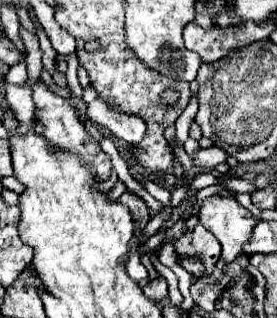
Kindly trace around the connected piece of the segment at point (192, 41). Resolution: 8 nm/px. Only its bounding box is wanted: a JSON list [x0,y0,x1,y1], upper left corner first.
[183,21,237,63]

